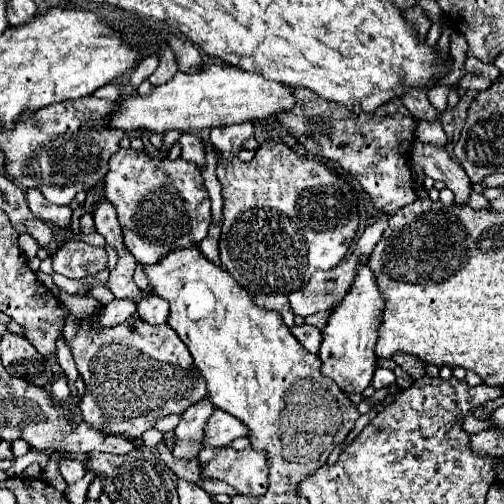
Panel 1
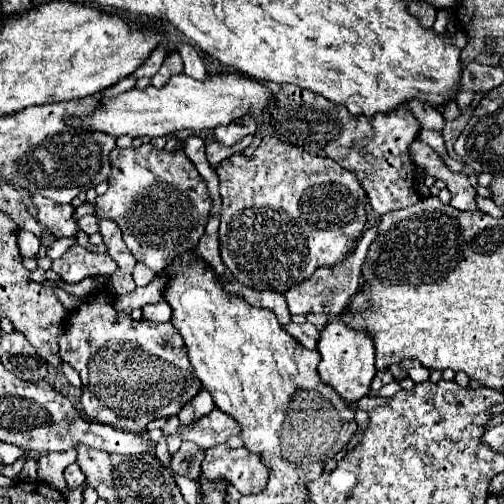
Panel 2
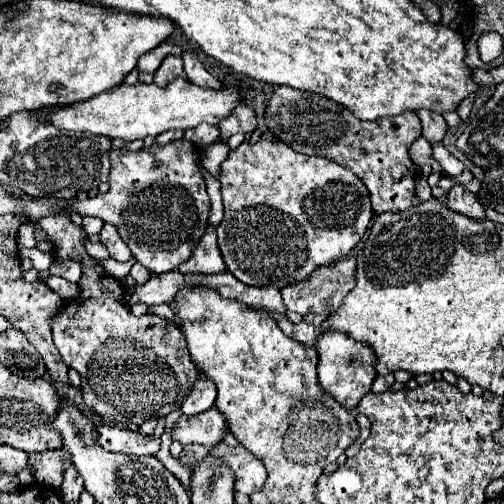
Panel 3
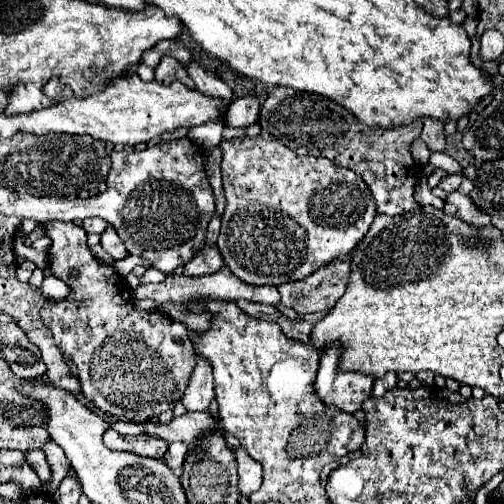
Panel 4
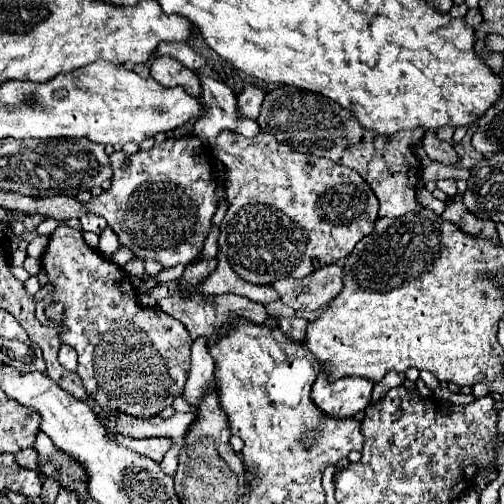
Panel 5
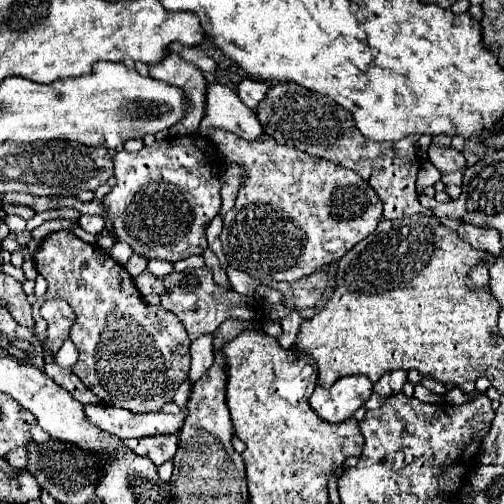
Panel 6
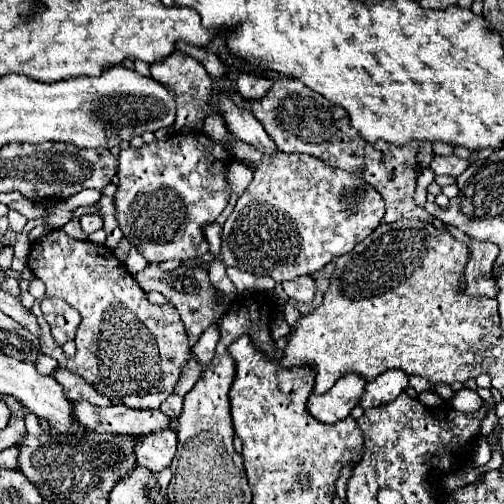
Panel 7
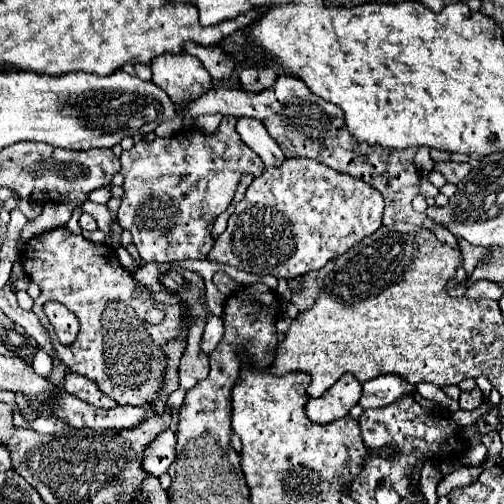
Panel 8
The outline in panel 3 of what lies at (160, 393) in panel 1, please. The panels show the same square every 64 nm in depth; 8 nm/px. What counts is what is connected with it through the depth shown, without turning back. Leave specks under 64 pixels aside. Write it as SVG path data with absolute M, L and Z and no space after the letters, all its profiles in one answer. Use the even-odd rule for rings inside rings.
M68 214L44 216L38 224L48 234L58 262L78 260L84 268L78 280L80 294L52 316L52 336L64 362L78 370L82 378L80 390L88 410L106 422L136 430L142 422L168 416L174 408L180 408L198 378L198 370L188 356L188 346L178 322L160 320L152 314L130 314L124 304L124 286L100 270L100 264L88 256L84 250L88 234L82 226L76 226Z

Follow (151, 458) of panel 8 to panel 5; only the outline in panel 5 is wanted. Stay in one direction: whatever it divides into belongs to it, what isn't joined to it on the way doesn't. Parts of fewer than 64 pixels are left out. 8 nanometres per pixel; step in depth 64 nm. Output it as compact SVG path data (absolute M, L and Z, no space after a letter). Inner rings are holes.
M110 434L110 438L124 448L130 448L142 456L152 458L154 462L162 462L164 454L174 446L174 442L168 438L142 438L142 440L138 440L138 438L126 438L126 436L116 436L116 434Z

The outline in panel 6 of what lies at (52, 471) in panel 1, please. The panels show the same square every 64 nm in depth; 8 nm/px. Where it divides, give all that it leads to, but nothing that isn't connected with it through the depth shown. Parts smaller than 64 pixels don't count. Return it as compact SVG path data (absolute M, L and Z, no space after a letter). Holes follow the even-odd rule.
M14 448L4 456L12 466L16 468L24 468L26 466L26 450L24 448Z

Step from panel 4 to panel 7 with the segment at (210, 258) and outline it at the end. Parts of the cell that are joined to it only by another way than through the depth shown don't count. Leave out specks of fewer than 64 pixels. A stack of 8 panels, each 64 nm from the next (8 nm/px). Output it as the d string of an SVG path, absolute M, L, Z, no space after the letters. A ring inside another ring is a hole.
M148 264L144 270L134 274L134 280L142 286L144 292L162 292L172 306L176 306L176 310L182 316L182 322L186 326L186 334L188 334L188 342L190 346L196 344L196 340L202 336L202 332L212 326L214 322L218 322L224 314L224 308L216 308L216 298L218 298L218 290L210 284L208 280L208 272L202 268L188 268L184 270L182 276L170 276L170 272L160 270L156 264Z

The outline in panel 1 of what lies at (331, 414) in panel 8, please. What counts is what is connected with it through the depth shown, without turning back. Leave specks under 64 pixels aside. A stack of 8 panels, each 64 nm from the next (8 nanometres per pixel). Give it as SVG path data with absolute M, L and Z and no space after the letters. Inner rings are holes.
M366 264L358 268L358 274L354 278L352 290L346 294L346 298L338 304L338 308L332 312L324 332L322 332L322 344L320 344L320 360L322 360L322 374L332 378L338 388L346 394L362 394L374 376L376 370L376 354L374 344L378 338L378 324L380 324L380 312L384 310L384 300L380 296L376 278L368 270Z

